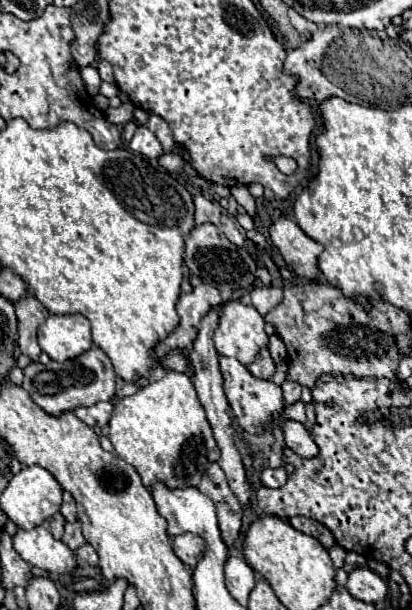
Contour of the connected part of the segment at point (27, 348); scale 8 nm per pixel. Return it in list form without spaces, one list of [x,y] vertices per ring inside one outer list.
[[[28,295],[16,303],[16,317],[18,317],[18,347],[26,357],[32,359],[32,363],[38,363],[38,355],[42,353],[42,349],[38,347],[36,331],[46,321],[48,311],[36,297]]]

